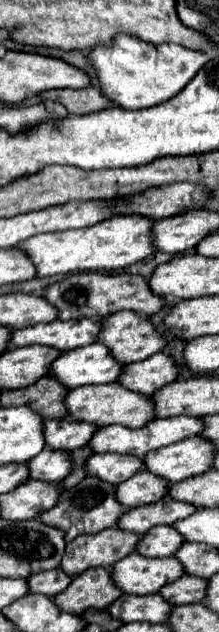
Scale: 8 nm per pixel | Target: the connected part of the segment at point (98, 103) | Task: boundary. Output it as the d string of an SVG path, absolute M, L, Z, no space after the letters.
M94 86L84 88L84 90L70 90L70 88L48 90L48 92L42 92L40 96L46 100L58 100L74 116L100 112L104 108L114 106L112 100L106 100L106 96L102 96L102 92L98 92L98 88L94 88Z

